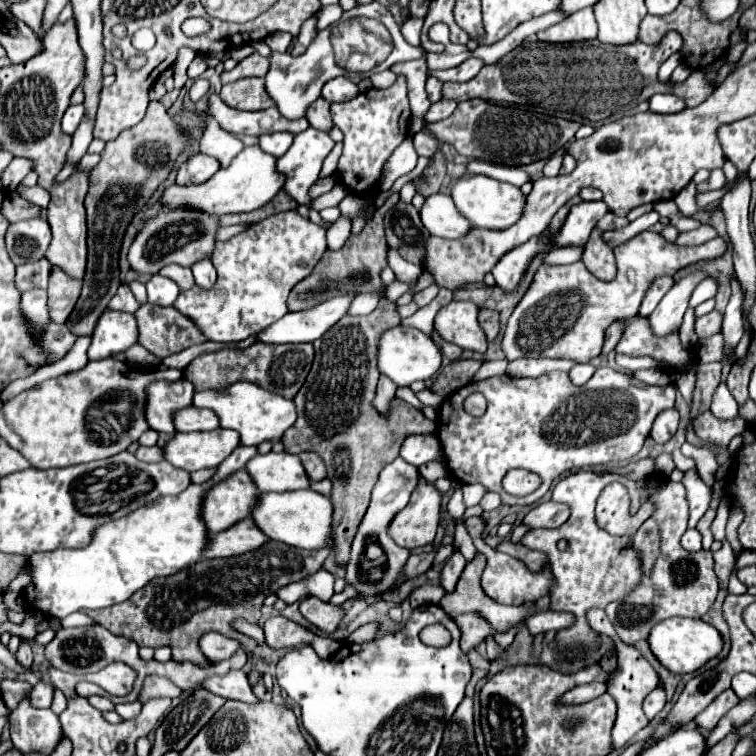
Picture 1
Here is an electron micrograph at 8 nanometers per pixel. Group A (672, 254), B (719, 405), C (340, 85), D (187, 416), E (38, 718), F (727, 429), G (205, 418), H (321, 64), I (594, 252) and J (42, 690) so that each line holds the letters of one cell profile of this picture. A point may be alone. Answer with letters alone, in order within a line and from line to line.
A
B
C
D G
E
F
H
I
J

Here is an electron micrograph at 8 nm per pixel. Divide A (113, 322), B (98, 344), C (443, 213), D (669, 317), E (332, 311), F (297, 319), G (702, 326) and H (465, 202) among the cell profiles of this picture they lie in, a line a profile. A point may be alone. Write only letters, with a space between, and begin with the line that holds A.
A B
C
D
E F
G
H

